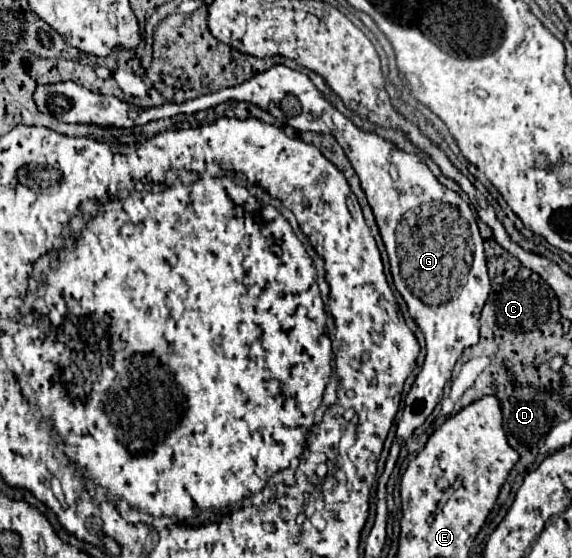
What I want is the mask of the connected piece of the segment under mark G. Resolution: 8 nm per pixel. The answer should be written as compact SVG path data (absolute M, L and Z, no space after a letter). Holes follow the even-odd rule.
M276 64L242 84L186 100L182 104L168 102L154 108L138 108L138 118L134 118L134 114L130 114L130 106L126 106L126 102L118 100L116 96L94 94L76 82L38 86L34 92L38 110L44 114L48 110L48 114L62 122L116 128L132 128L150 120L170 118L174 114L194 114L228 100L252 102L296 130L334 134L338 144L344 148L376 216L380 236L390 256L394 284L406 300L410 316L416 320L426 338L424 366L406 396L406 406L396 427L398 438L410 438L412 432L424 424L424 420L440 402L444 384L450 380L452 368L462 350L478 342L478 318L492 286L486 265L484 240L480 236L473 211L456 192L438 182L438 178L430 172L418 154L404 152L378 134L354 126L352 120L340 114L318 92L306 74L284 64ZM462 216L466 216L466 220ZM470 232L474 244L470 240Z

